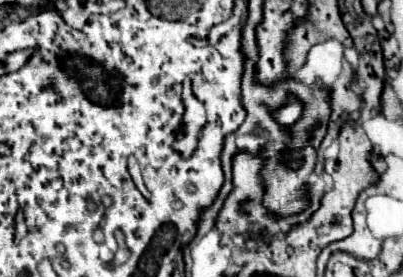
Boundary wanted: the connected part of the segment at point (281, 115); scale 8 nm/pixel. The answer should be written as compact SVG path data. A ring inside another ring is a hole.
M291 104L291 106L283 108L283 110L277 110L277 112L275 112L275 118L277 118L279 124L291 126L291 124L299 118L299 114L301 114L301 106L299 106L299 104Z

